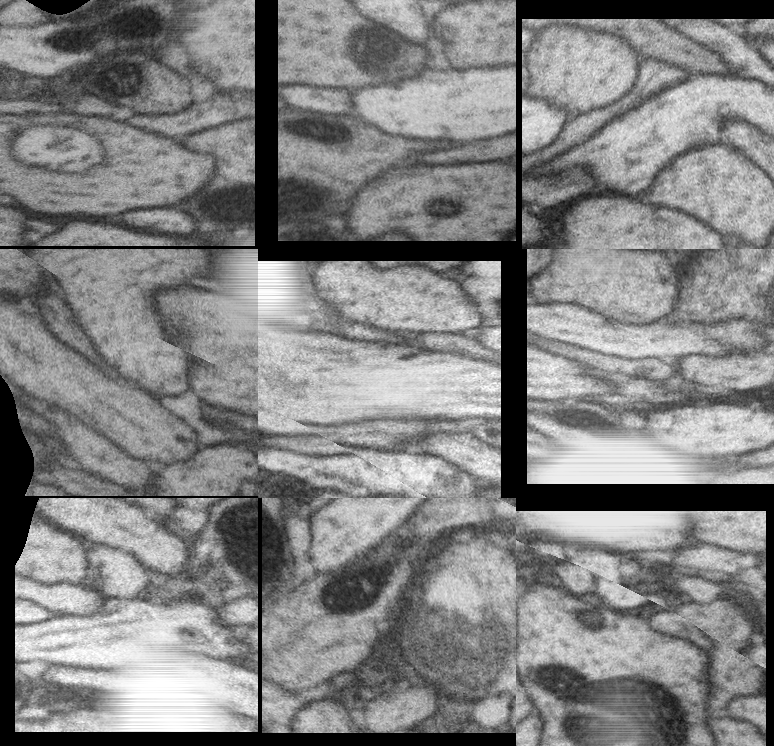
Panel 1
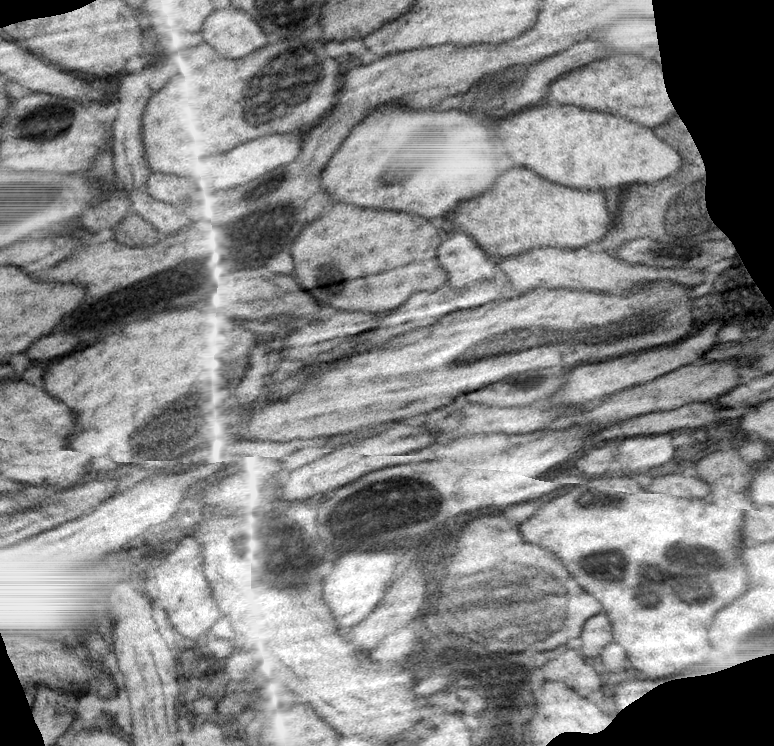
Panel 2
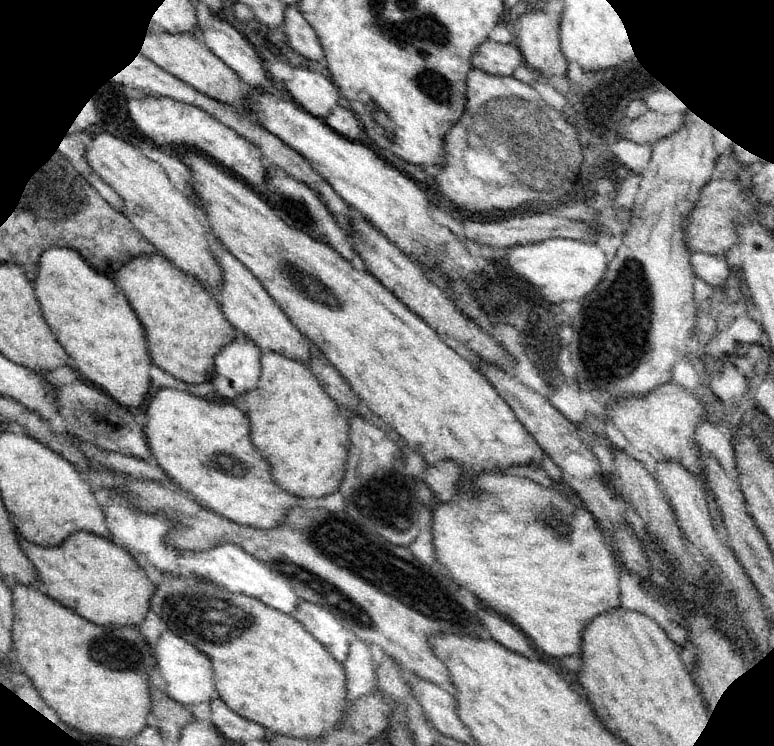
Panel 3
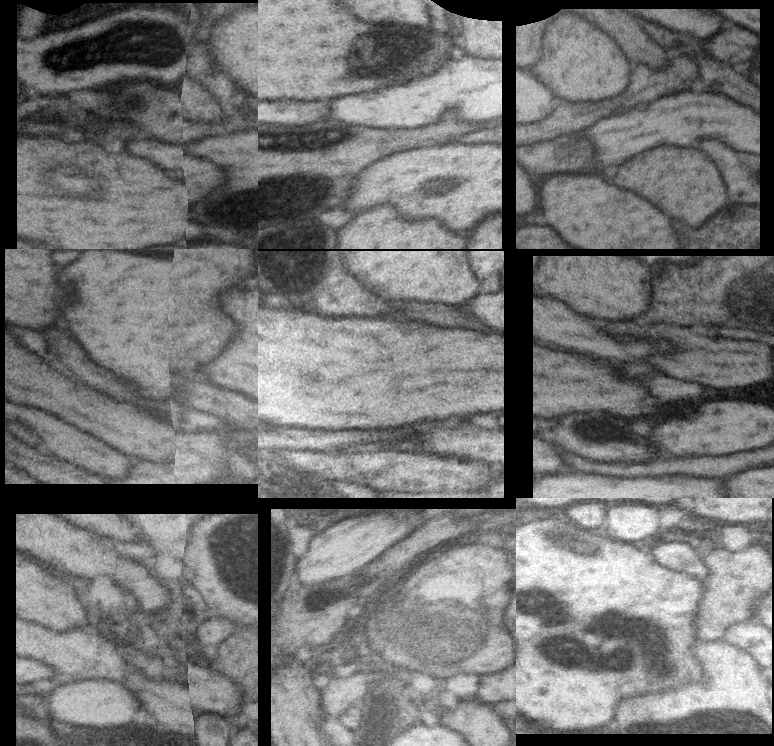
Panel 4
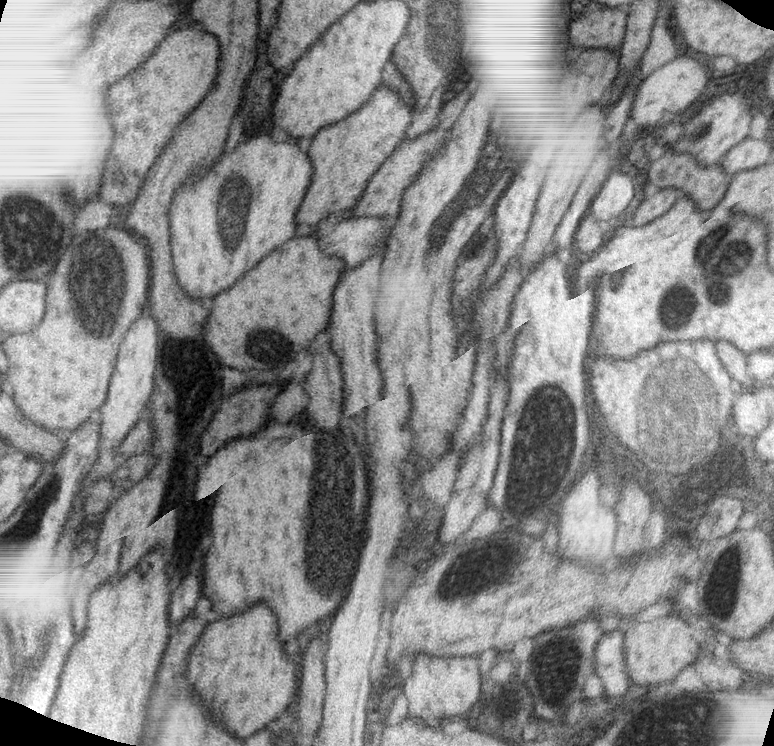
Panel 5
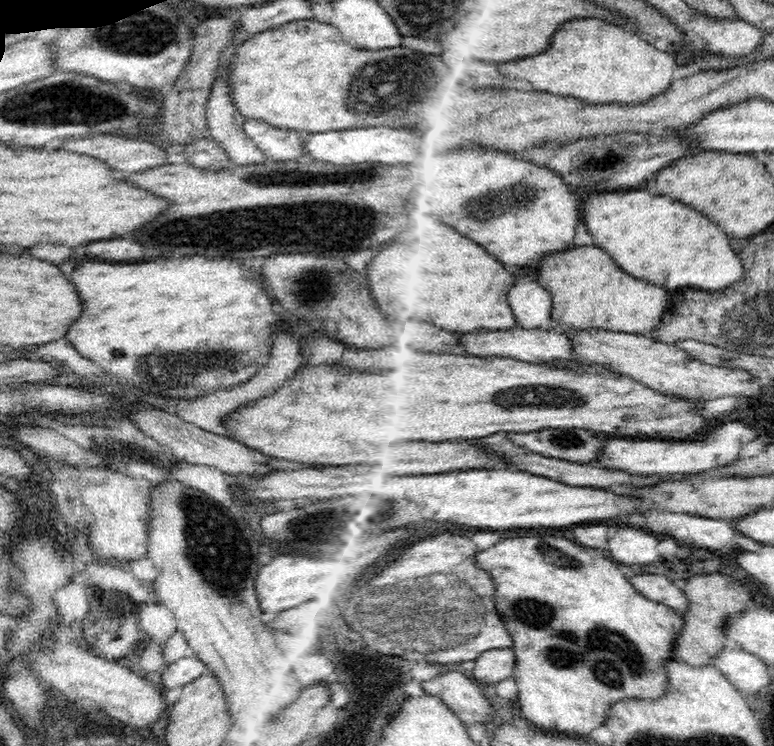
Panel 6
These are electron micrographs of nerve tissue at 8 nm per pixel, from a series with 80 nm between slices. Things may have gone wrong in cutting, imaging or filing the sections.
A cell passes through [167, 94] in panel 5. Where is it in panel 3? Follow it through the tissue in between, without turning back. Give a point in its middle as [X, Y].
[46, 499]

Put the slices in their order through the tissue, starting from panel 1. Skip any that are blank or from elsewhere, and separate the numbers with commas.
1, 4, 3, 6, 2, 5

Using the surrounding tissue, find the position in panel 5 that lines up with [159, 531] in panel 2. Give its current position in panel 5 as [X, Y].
[374, 664]

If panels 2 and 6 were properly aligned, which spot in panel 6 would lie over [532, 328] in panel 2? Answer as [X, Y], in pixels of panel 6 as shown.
[571, 391]

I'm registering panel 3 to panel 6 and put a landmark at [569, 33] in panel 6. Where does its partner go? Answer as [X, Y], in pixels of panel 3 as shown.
[47, 529]

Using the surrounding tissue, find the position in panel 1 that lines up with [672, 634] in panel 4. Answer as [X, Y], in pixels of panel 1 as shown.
[671, 704]

